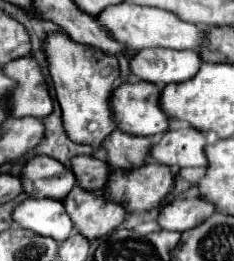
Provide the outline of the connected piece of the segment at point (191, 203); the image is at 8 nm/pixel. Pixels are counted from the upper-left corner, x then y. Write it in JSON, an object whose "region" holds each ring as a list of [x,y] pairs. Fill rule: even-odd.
{"region":[[[204,197],[176,199],[160,211],[158,223],[166,231],[184,233],[186,229],[192,229],[194,225],[200,225],[202,221],[206,221],[212,213],[216,213],[216,207],[212,205],[212,201]]]}

